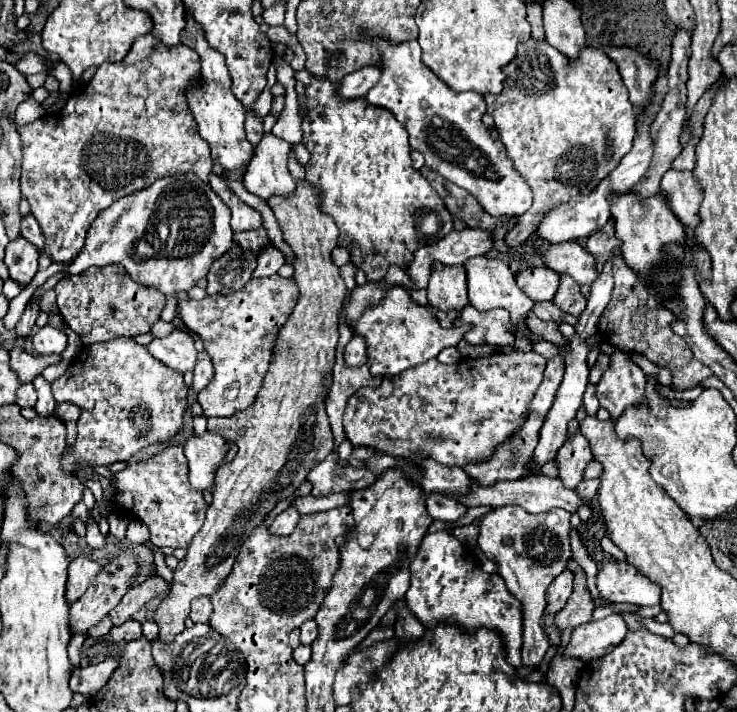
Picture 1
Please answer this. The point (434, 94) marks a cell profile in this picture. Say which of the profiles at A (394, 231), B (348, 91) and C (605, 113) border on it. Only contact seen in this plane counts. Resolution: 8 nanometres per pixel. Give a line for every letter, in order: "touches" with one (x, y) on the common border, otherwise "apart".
A: touches (394, 118)
B: touches (376, 83)
C: touches (516, 170)

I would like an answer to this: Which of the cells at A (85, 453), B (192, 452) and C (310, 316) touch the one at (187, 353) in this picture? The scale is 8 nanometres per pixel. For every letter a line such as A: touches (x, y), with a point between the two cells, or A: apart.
A: touches (162, 362)
B: apart
C: apart

